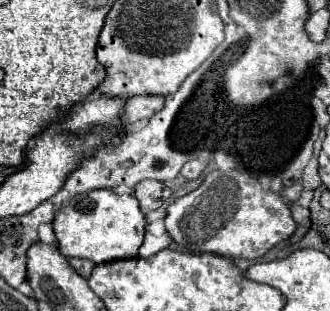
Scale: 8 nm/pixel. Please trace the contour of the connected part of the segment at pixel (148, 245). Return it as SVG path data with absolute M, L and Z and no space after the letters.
M165 232L165 234L161 234L161 236L153 236L153 234L145 234L145 240L143 240L143 246L139 248L139 256L143 256L143 258L147 258L147 256L153 256L153 254L157 254L159 250L163 250L163 248L167 248L169 244L171 244L173 240L171 240L171 236Z

